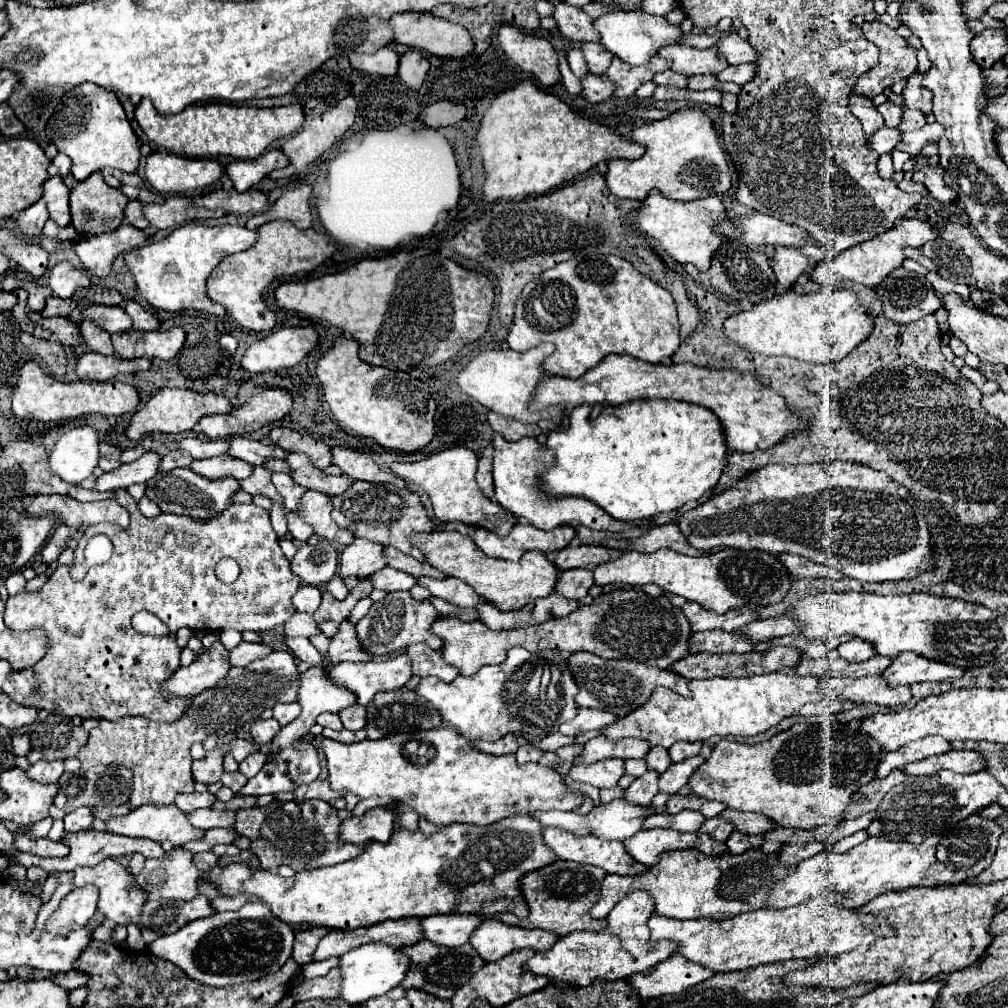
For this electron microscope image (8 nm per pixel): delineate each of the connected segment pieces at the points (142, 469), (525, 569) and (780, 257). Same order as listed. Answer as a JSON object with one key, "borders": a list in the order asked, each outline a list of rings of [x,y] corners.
{"borders":[[[[148,451],[138,461],[120,465],[118,469],[98,477],[94,491],[116,491],[116,489],[126,489],[134,483],[146,483],[156,475],[158,463],[160,463],[160,457]]],[[[430,531],[430,533],[414,533],[410,535],[410,541],[414,547],[418,547],[424,555],[426,561],[442,571],[446,577],[456,577],[466,581],[468,585],[474,587],[474,591],[496,605],[500,611],[518,611],[526,603],[546,597],[556,583],[558,569],[554,563],[538,551],[530,551],[522,555],[518,563],[506,561],[506,559],[492,559],[486,557],[468,535],[460,535],[458,531]]],[[[780,247],[772,257],[772,269],[776,273],[778,285],[788,291],[796,283],[796,279],[808,269],[808,265],[798,247]]]]}

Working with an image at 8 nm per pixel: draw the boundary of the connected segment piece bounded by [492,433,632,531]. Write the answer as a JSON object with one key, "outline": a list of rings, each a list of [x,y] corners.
{"outline":[[[498,433],[492,435],[494,445],[494,491],[498,503],[520,517],[522,521],[532,523],[538,529],[554,529],[558,525],[586,525],[590,529],[608,529],[608,531],[624,531],[632,529],[632,523],[614,521],[610,515],[606,515],[602,509],[598,509],[594,503],[582,499],[582,497],[562,497],[560,499],[548,499],[540,495],[534,489],[534,475],[542,471],[546,465],[554,461],[554,455],[550,451],[544,453],[542,445],[534,437],[522,437],[520,441],[506,441]]]}

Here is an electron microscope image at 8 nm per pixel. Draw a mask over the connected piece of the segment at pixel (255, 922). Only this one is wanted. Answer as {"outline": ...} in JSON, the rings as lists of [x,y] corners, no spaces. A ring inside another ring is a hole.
{"outline":[[[248,901],[238,911],[216,913],[202,921],[184,925],[178,933],[158,937],[154,943],[150,943],[150,951],[156,957],[174,963],[198,983],[226,987],[276,973],[290,959],[292,941],[294,931],[290,925],[284,925],[284,921],[274,917],[266,905]]]}

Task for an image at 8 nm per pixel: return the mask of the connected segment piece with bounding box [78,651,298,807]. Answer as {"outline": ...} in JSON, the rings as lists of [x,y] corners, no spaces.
{"outline":[[[272,651],[264,659],[258,659],[246,667],[232,667],[224,679],[216,683],[216,687],[210,687],[196,695],[190,703],[190,707],[182,713],[176,721],[152,721],[146,717],[126,717],[120,721],[106,721],[100,719],[98,727],[90,731],[88,743],[78,753],[78,761],[82,763],[82,769],[90,769],[94,765],[124,765],[132,769],[132,793],[130,793],[130,805],[172,805],[174,797],[180,793],[194,793],[194,781],[192,781],[192,757],[190,747],[194,743],[202,743],[208,735],[240,735],[244,729],[258,719],[258,711],[272,709],[278,703],[292,703],[296,701],[296,689],[298,689],[298,667],[294,657],[288,651]]]}

